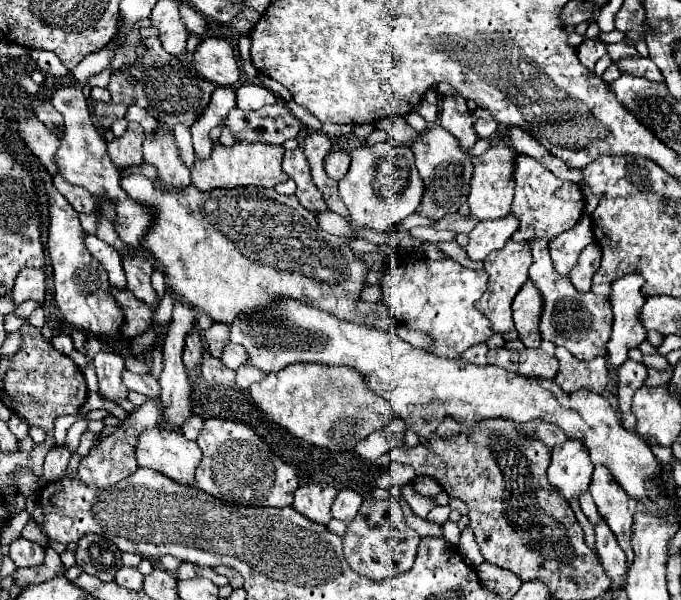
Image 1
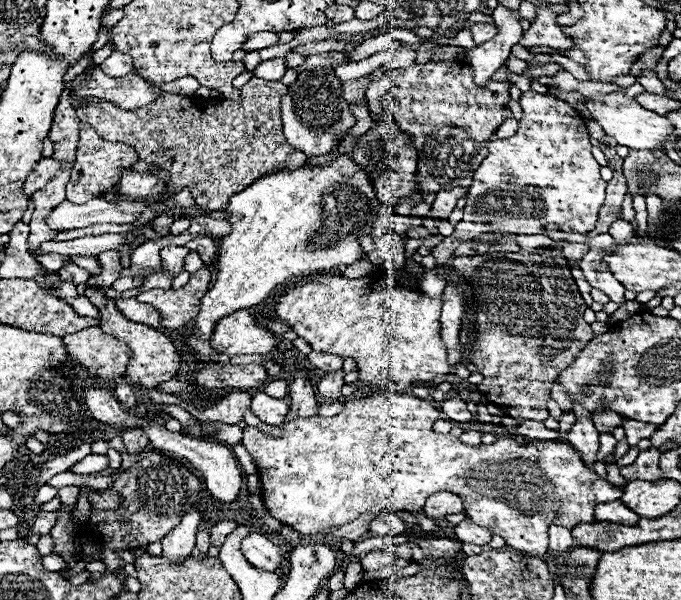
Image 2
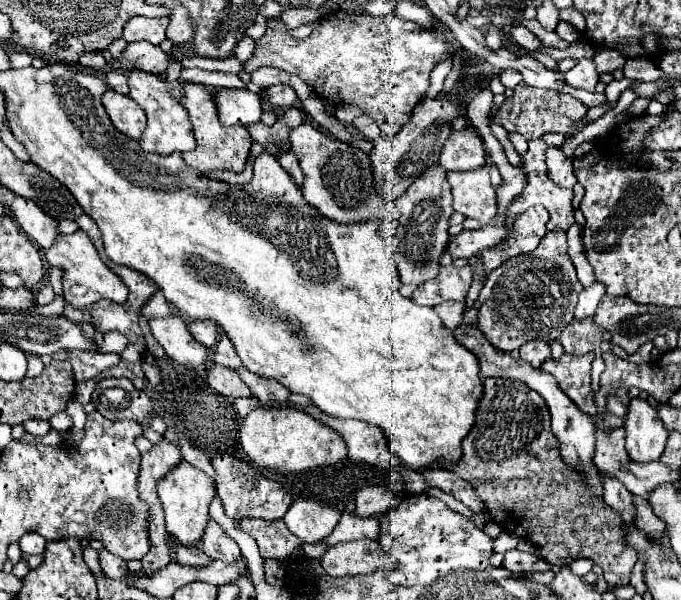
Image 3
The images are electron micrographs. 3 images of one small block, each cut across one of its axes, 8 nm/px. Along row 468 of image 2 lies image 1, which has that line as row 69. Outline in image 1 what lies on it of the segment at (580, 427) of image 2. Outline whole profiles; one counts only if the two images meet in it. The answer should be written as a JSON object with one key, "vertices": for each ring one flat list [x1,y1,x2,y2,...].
{"vertices":[[584,38,584,42,578,46,578,58,588,68,594,70,594,64,598,58,606,54,606,44,600,38]]}

